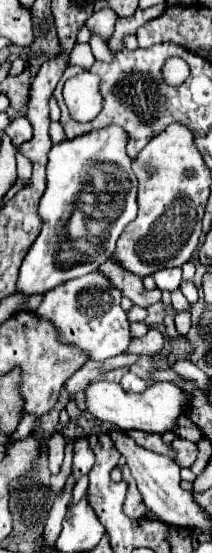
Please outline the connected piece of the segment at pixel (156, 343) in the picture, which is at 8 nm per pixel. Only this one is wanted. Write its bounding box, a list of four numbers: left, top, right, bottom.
[126,330,164,356]

